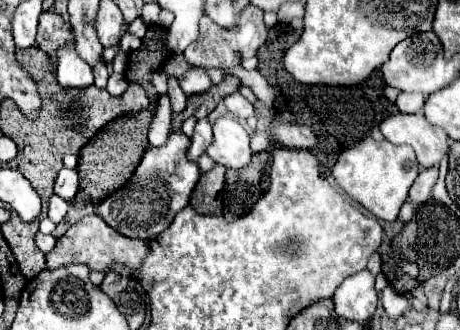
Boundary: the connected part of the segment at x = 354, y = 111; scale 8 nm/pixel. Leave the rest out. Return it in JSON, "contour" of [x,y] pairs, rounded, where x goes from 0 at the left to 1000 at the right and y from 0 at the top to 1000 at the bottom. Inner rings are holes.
{"contour":[[[602,73],[585,91],[585,121],[563,145],[559,176],[563,176],[563,200],[559,212],[580,236],[580,248],[589,261],[607,267],[607,291],[598,297],[598,333],[607,364],[615,370],[633,370],[633,376],[659,376],[672,382],[685,412],[693,418],[693,436],[676,455],[698,503],[698,527],[715,527],[733,473],[776,436],[789,412],[798,412],[798,400],[815,382],[824,382],[837,358],[863,345],[863,321],[854,309],[846,309],[833,291],[833,230],[828,212],[815,212],[789,255],[776,261],[672,261],[672,255],[654,255],[646,248],[620,206],[615,206],[615,158],[633,139],[624,127],[646,127],[650,121],[654,91],[637,85],[633,73]]]}

